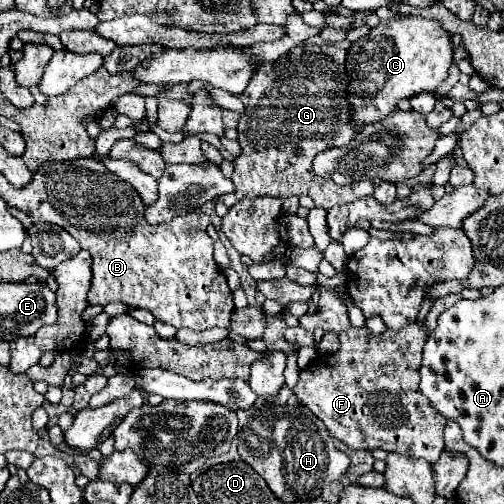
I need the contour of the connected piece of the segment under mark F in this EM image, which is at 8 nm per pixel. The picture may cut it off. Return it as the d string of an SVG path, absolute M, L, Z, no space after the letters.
M413 323L401 331L387 329L383 335L371 335L365 327L349 327L339 335L339 351L331 355L319 355L307 369L299 373L299 383L293 391L299 403L325 423L331 437L337 437L349 449L383 449L387 453L399 453L403 457L435 463L443 451L441 431L447 421L443 415L431 411L429 401L419 391L421 351L427 335L429 333L419 323Z

